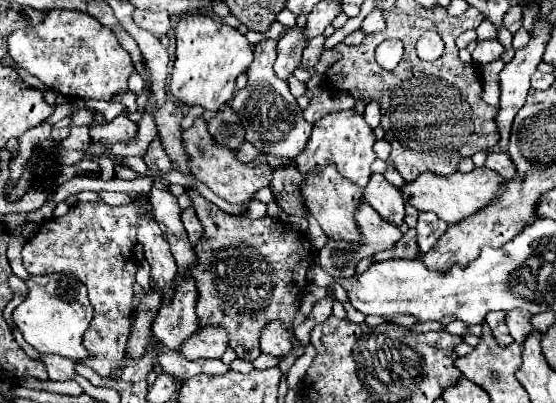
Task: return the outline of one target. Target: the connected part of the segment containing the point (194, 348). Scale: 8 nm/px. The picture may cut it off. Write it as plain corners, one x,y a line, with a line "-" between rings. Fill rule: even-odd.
203,327
183,341
179,353
189,359
221,359
227,349
227,333
221,327

